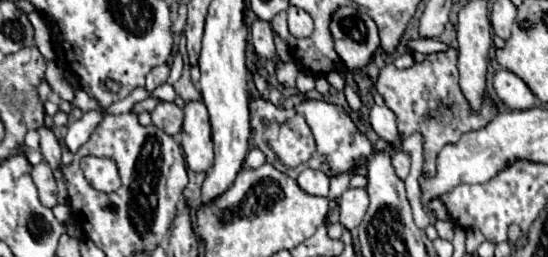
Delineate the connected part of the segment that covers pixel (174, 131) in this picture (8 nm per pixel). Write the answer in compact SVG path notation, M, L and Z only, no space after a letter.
M160 102L152 110L152 124L170 136L178 136L182 132L182 120L184 112L174 102Z

